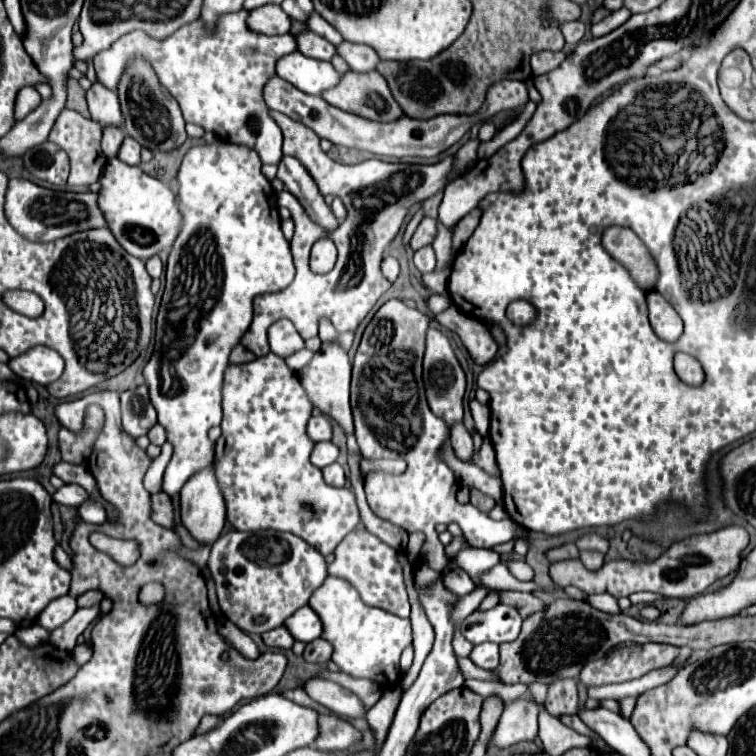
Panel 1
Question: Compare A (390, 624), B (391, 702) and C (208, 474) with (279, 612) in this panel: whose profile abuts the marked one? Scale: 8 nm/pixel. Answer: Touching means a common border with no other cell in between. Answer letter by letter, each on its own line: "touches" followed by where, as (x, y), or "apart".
A: touches (316, 589)
B: apart
C: touches (216, 538)

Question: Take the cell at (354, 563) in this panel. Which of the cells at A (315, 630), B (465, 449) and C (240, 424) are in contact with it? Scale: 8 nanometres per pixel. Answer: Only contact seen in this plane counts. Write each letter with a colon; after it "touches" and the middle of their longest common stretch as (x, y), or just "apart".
A: apart
B: apart
C: touches (341, 541)

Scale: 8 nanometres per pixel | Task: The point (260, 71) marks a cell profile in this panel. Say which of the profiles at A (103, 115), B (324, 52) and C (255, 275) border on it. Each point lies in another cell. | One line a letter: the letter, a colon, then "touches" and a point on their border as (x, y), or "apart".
A: touches (106, 87)
B: touches (297, 42)
C: touches (244, 146)

